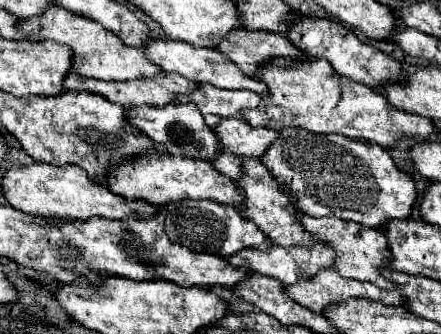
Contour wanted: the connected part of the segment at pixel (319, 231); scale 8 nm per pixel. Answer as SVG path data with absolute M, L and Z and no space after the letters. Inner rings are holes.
M299 215L299 223L305 227L307 233L315 235L317 239L325 241L327 247L331 247L335 251L335 261L333 261L333 269L345 277L345 279L357 279L357 281L369 281L381 289L393 289L395 285L391 281L387 281L379 269L385 269L385 259L389 257L389 249L387 249L387 239L383 237L381 231L377 229L367 229L365 225L359 225L355 221L341 221L337 217L309 217L309 215Z

